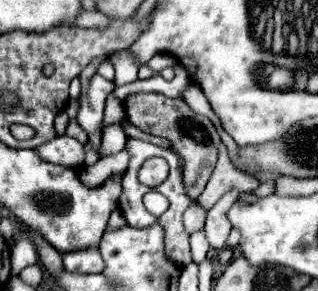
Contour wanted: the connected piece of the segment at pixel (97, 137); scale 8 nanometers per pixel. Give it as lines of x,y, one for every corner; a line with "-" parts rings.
94,75
87,94
82,95
79,99
80,108
76,115
76,121
80,123
80,127
84,127
84,131
88,133
88,143
94,147
100,158
103,157
100,148
106,97
112,91
114,91
112,81
106,81
104,77

